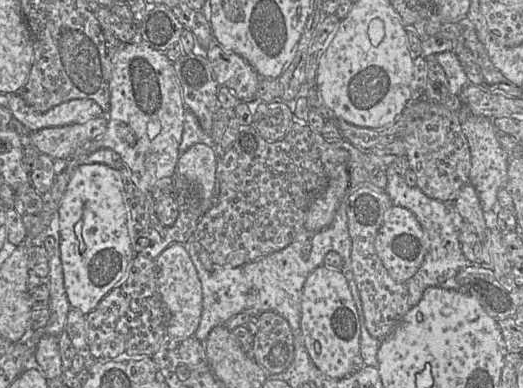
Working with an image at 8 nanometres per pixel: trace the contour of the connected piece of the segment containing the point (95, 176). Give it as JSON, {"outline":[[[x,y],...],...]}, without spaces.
{"outline":[[[100,163],[77,166],[69,178],[57,217],[67,299],[71,308],[78,309],[87,315],[124,279],[136,255],[132,246],[132,219],[119,172]]]}

